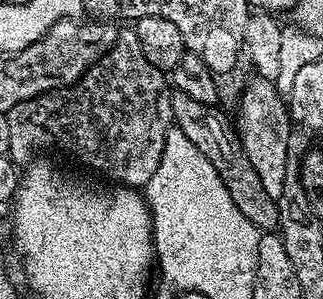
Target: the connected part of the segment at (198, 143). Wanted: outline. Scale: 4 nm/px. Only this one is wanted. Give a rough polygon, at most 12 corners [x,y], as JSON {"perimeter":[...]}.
{"perimeter":[[172,95],[175,128],[210,159],[234,207],[261,231],[280,229],[233,122]]}

